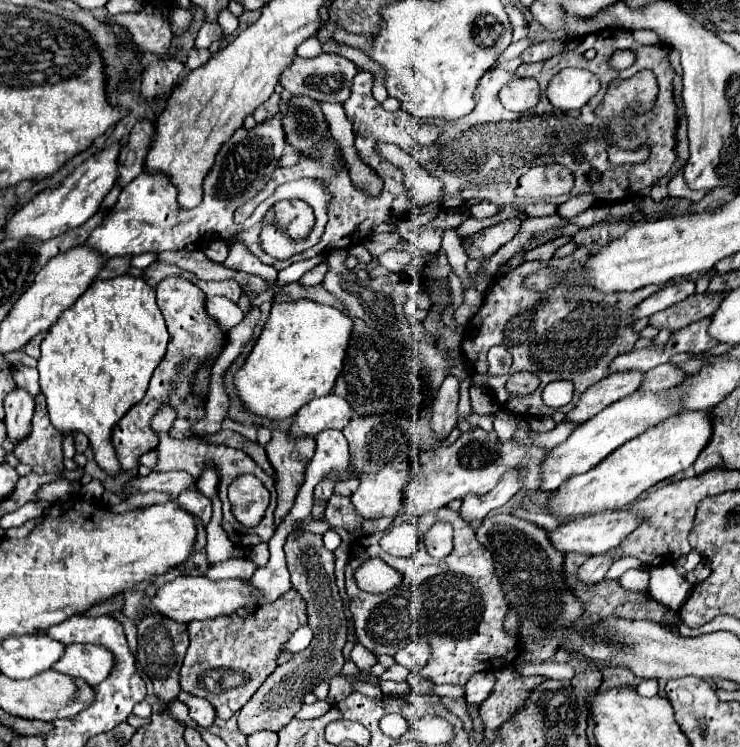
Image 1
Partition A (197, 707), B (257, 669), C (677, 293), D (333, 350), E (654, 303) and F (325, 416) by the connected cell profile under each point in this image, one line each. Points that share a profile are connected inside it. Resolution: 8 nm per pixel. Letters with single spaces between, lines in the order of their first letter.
A
B
C E
D
F

